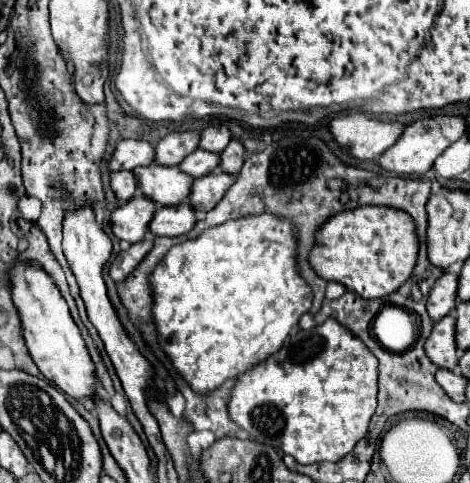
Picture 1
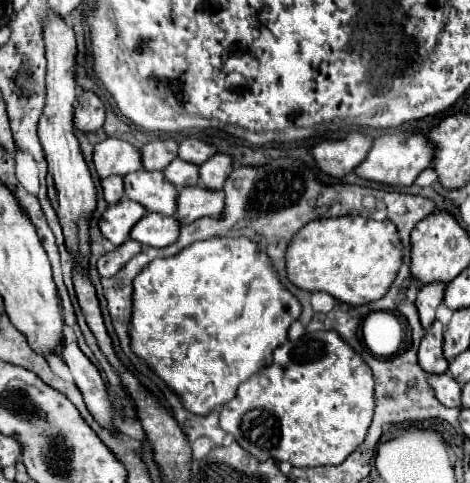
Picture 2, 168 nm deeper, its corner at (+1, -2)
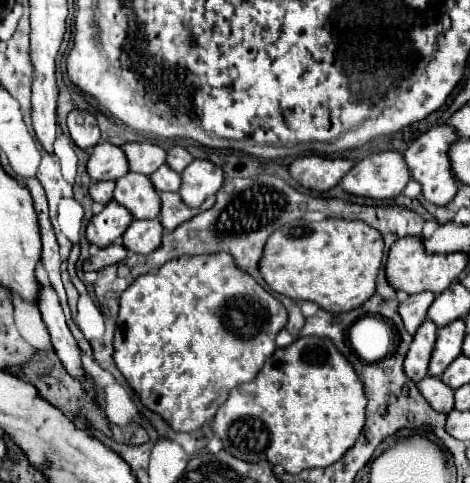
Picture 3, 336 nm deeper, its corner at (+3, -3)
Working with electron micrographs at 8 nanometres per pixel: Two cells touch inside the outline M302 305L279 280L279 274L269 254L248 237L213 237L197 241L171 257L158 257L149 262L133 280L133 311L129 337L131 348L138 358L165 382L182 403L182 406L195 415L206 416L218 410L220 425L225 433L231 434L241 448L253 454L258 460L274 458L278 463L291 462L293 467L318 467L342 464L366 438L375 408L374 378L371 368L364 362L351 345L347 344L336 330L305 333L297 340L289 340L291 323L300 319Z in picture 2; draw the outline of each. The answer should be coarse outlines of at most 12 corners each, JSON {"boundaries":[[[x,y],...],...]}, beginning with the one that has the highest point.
{"boundaries":[[[248,237],[133,280],[135,355],[206,416],[302,305]],[[336,330],[275,349],[218,409],[258,460],[342,464],[371,368]]]}

